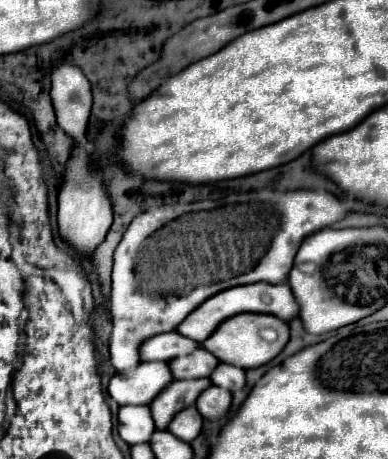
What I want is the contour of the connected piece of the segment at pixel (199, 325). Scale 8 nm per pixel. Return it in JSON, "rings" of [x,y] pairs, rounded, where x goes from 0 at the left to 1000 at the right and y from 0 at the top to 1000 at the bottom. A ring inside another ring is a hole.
{"rings":[[[652,617],[652,621],[621,621],[621,625],[601,625],[601,630],[580,630],[575,638],[559,638],[549,647],[539,647],[539,656],[528,656],[523,664],[513,664],[477,699],[472,708],[456,712],[456,721],[508,747],[523,747],[528,739],[539,739],[549,730],[549,721],[585,699],[590,691],[606,691],[616,682],[704,682],[709,691],[719,691],[724,699],[750,699],[755,691],[771,686],[765,673],[765,656],[755,647],[755,634],[745,630],[740,617],[719,617],[719,621],[693,621],[693,617]]]}

